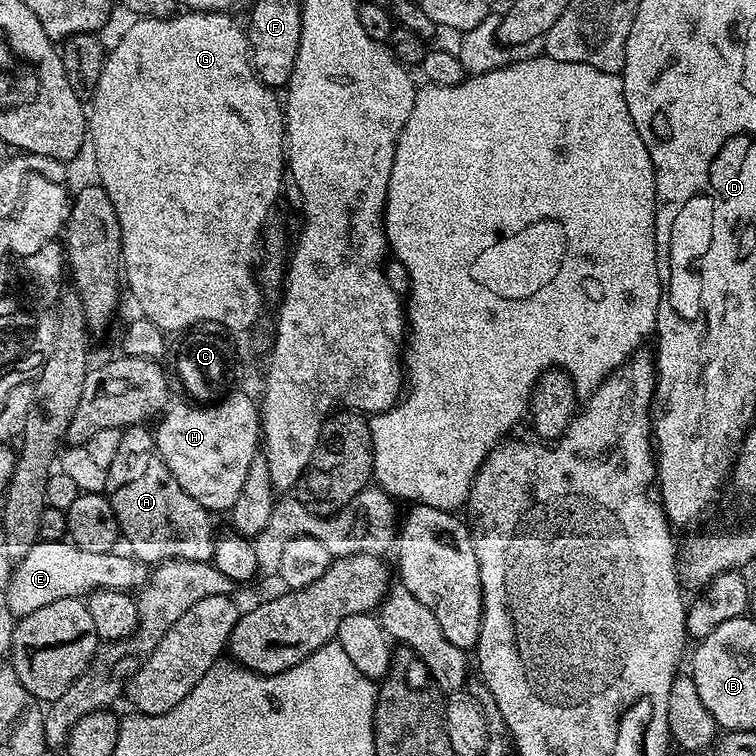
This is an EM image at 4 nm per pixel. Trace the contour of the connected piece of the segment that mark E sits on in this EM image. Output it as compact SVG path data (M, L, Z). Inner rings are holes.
M37 539L15 563L3 589L13 617L34 614L34 610L42 610L42 606L50 606L50 602L58 602L58 598L84 598L89 592L99 592L101 588L129 594L143 588L150 575L149 565L141 564L131 555L119 556L118 553L113 550L106 554L94 554L90 550L82 550L67 539Z

